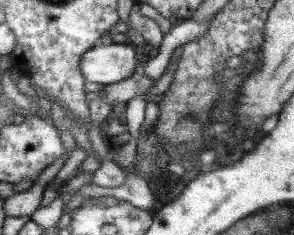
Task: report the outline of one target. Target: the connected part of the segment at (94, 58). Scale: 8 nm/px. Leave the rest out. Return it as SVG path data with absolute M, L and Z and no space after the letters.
M129 41L100 44L88 49L80 59L84 82L115 84L132 76L139 64L136 48Z

